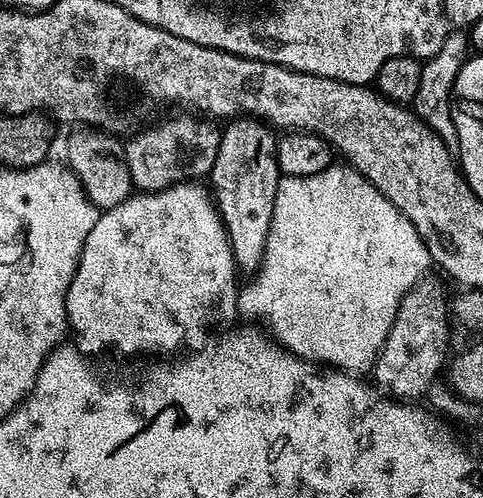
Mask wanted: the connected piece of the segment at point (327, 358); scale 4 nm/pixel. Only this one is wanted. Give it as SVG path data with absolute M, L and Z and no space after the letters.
M349 165L338 166L325 167L320 173L312 173L308 177L287 175L279 178L276 201L268 229L268 241L264 245L264 253L262 254L262 263L251 278L255 279L247 287L245 284L239 290L238 310L243 316L245 314L255 315L256 318L263 319L266 322L264 324L265 330L269 332L274 342L297 355L299 359L317 361L319 364L329 365L342 373L369 372L392 329L392 321L396 317L400 301L414 288L415 283L429 272L426 270L432 267L432 260L420 233L416 233L412 221L408 221L408 217L404 217L404 213L400 213L400 209L396 209L396 205L392 205L392 201L388 201L388 197L384 197L384 193L380 193L380 189L376 189L376 185L369 183L353 167Z

